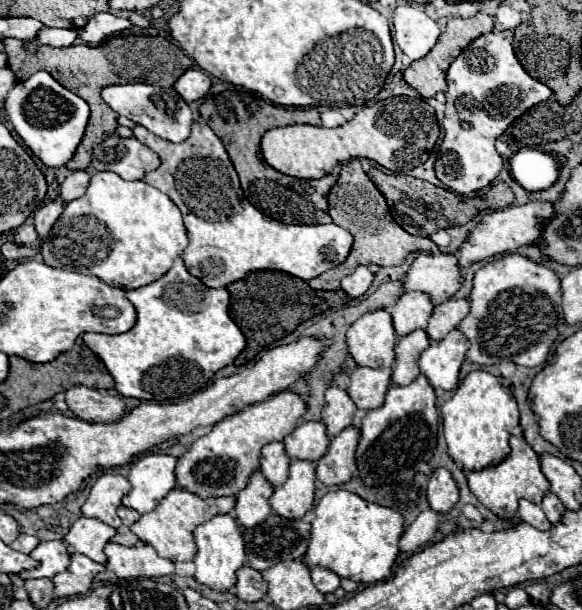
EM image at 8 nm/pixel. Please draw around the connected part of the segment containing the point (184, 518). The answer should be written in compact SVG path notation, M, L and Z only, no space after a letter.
M174 488L164 496L164 500L152 512L142 514L140 520L136 520L132 524L132 532L144 544L150 544L160 558L168 558L172 562L186 562L186 560L192 560L194 554L196 554L196 544L194 544L194 538L192 538L194 528L198 524L208 522L210 518L214 518L218 514L228 514L234 508L234 502L236 502L234 496L202 500L196 494L190 494L182 488Z

